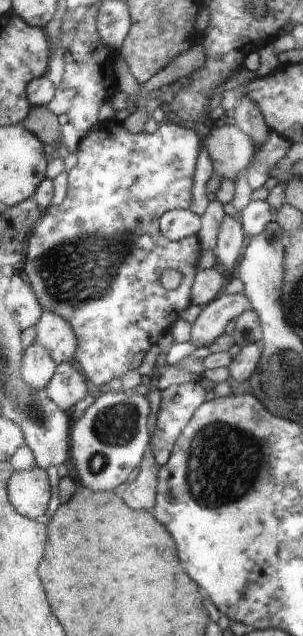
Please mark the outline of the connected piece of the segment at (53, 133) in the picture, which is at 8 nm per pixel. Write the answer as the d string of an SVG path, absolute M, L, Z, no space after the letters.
M33 106L30 116L25 120L24 125L34 134L37 134L44 144L51 144L55 147L62 138L62 125L60 118L50 108Z

